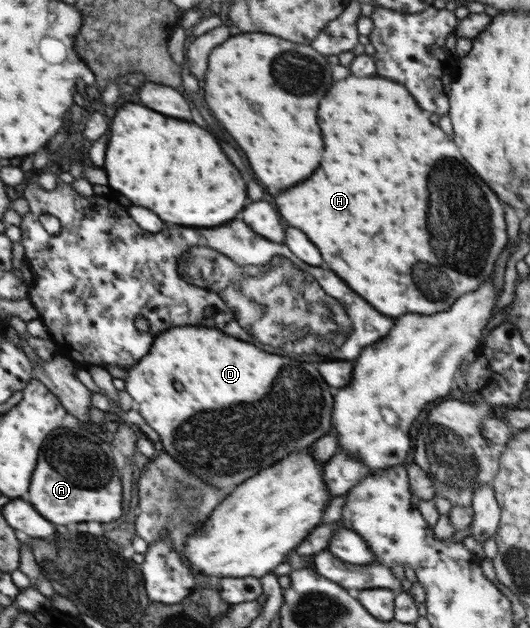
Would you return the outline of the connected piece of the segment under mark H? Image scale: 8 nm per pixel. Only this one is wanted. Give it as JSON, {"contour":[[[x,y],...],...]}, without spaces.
{"contour":[[[350,75],[342,81],[336,81],[330,87],[330,93],[326,93],[326,97],[322,99],[322,105],[318,105],[318,125],[322,125],[322,137],[326,137],[326,157],[322,157],[322,169],[318,169],[314,177],[308,177],[300,185],[294,185],[292,189],[278,193],[278,197],[274,199],[280,217],[288,221],[288,225],[302,229],[302,233],[306,233],[306,237],[310,237],[310,241],[314,241],[314,245],[322,249],[322,261],[326,261],[326,265],[334,269],[334,273],[338,273],[338,277],[342,277],[342,281],[346,281],[346,285],[350,285],[354,293],[358,293],[364,301],[374,305],[378,313],[388,317],[398,317],[404,313],[432,315],[438,311],[446,311],[458,297],[476,291],[480,284],[488,280],[498,253],[508,243],[502,201],[492,188],[480,181],[480,177],[460,157],[450,137],[442,133],[434,123],[430,123],[428,115],[430,113],[422,111],[402,85],[392,83],[388,79]]]}

